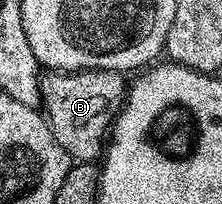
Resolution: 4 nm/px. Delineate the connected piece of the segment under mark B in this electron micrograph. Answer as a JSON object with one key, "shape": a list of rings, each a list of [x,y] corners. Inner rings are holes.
{"shape":[[[79,69],[76,73],[47,71],[39,79],[39,100],[42,112],[47,119],[47,126],[53,131],[53,139],[61,143],[68,157],[75,163],[95,163],[104,156],[105,142],[108,140],[111,127],[118,117],[129,88],[123,82],[124,74],[114,69]]]}

